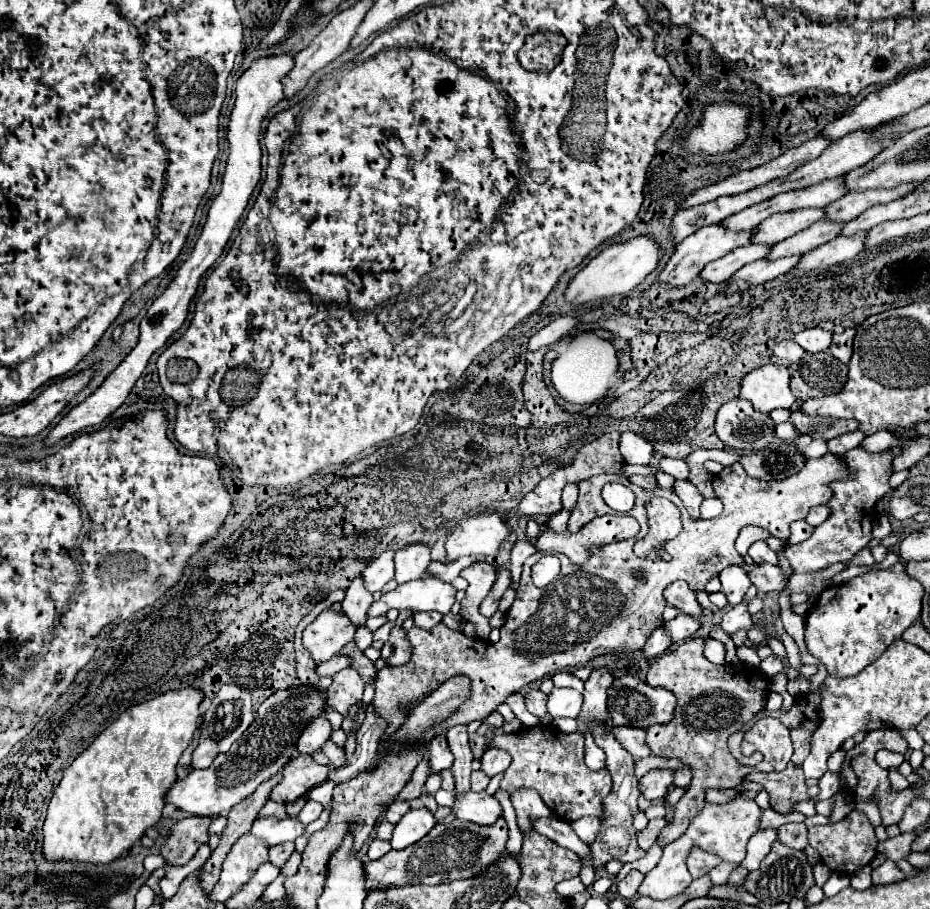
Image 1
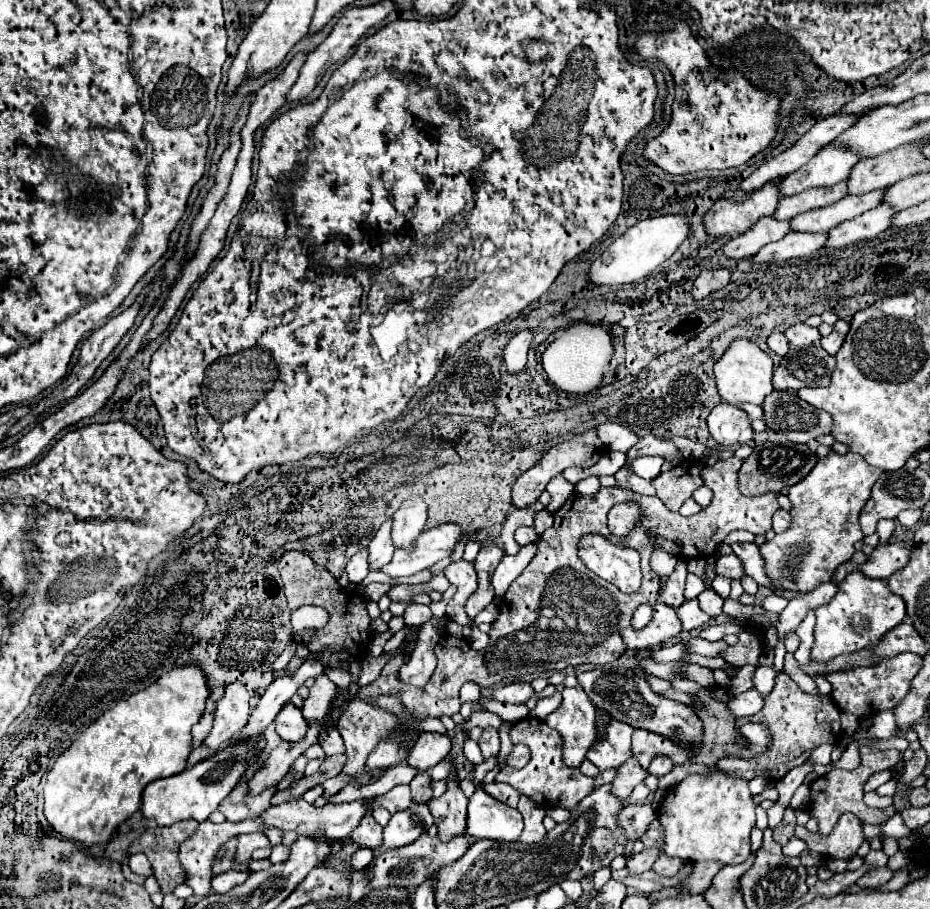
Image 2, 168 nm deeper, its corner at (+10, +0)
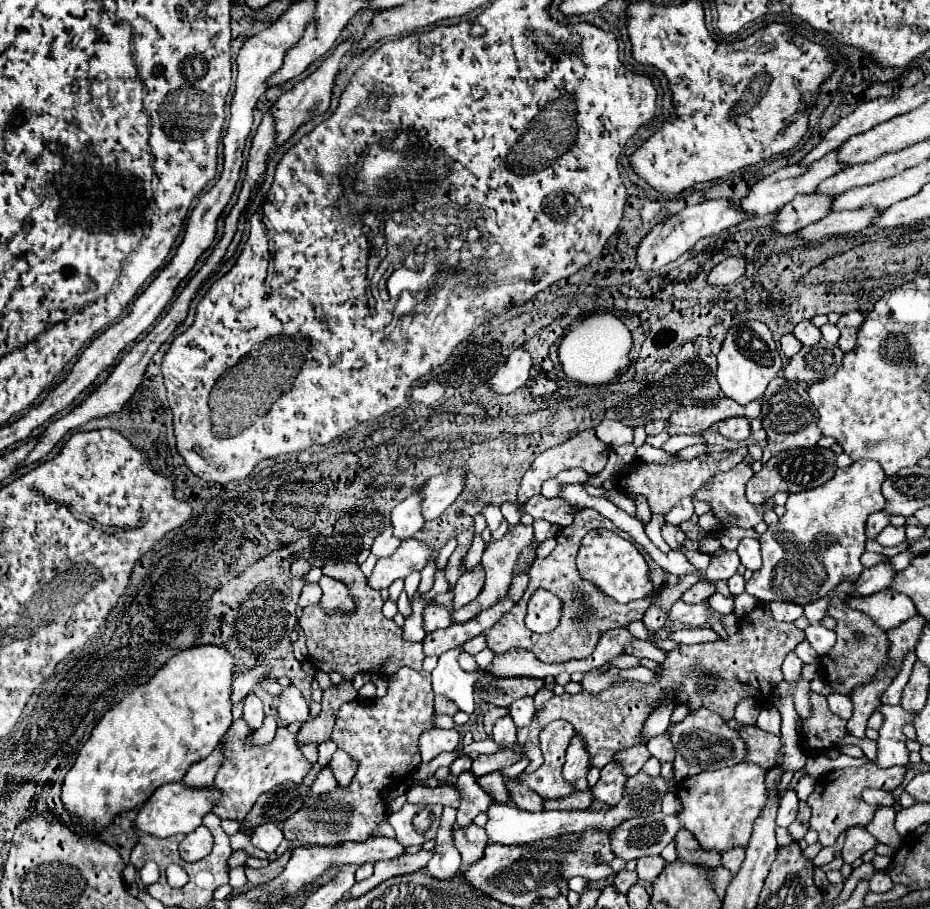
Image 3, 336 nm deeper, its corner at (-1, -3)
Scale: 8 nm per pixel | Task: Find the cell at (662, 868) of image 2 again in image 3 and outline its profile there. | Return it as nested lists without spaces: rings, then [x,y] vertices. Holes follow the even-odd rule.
[[[643,856],[643,858],[637,858],[637,874],[641,880],[645,882],[653,882],[659,872],[665,868],[665,860],[661,856]]]

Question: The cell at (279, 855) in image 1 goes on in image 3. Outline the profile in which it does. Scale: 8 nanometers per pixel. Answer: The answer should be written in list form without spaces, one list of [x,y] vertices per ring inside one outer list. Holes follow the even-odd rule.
[[[237,832],[237,834],[231,836],[231,848],[233,848],[233,850],[243,850],[243,852],[247,852],[249,856],[255,856],[255,858],[267,858],[267,854],[265,854],[263,850],[255,848],[255,846],[251,844],[251,840],[249,840],[249,836],[247,836],[245,832]]]

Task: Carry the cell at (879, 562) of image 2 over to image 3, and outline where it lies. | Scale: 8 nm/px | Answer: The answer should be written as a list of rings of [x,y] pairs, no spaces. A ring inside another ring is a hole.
[[[881,562],[873,568],[865,568],[861,578],[857,578],[857,582],[853,584],[853,592],[849,596],[863,598],[863,596],[871,596],[875,592],[881,592],[881,590],[889,588],[893,576],[895,576],[895,570],[889,562]]]

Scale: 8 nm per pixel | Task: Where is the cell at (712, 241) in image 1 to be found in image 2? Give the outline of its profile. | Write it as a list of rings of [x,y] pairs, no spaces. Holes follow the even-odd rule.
[[[766,183],[762,189],[754,191],[752,197],[748,197],[746,201],[740,203],[730,203],[728,199],[718,199],[712,209],[704,215],[704,227],[708,233],[708,243],[714,243],[718,239],[732,239],[734,235],[742,235],[742,231],[748,231],[748,227],[754,227],[754,223],[766,215],[772,215],[774,209],[778,205],[778,185],[774,183]]]

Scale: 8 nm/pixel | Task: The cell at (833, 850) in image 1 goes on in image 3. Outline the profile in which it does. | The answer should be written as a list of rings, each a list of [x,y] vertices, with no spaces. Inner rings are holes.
[[[855,826],[855,828],[849,828],[847,830],[847,838],[845,838],[845,846],[843,846],[843,860],[847,864],[851,864],[853,860],[861,858],[867,850],[875,848],[877,840],[861,826]]]

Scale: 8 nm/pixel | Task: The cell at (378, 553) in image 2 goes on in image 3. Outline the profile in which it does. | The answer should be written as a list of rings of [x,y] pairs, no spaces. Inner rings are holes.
[[[417,488],[413,494],[409,494],[401,504],[397,504],[391,512],[391,522],[393,522],[393,532],[401,540],[413,536],[421,526],[425,524],[423,514],[421,514],[421,488]]]

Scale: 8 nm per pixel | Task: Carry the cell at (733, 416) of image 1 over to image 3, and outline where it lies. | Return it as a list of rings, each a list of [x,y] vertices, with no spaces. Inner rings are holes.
[[[741,416],[721,420],[721,422],[717,422],[717,426],[719,426],[719,432],[721,432],[725,438],[729,438],[729,440],[741,442],[741,440],[747,440],[747,438],[751,436],[749,420],[747,420],[747,418],[741,418]]]

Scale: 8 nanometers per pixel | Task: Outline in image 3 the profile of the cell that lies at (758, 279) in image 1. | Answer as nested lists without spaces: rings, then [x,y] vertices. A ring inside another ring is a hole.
[[[843,210],[843,212],[829,212],[825,218],[821,218],[815,224],[809,224],[805,230],[799,232],[801,238],[805,240],[823,240],[829,236],[839,236],[839,234],[853,234],[861,232],[877,218],[881,210]]]

